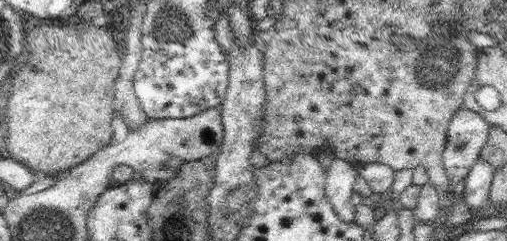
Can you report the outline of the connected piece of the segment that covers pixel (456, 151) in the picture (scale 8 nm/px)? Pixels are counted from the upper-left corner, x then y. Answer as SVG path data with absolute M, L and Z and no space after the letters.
M461 107L449 122L447 141L443 152L445 173L450 187L466 179L477 162L489 135L488 121L477 112Z

